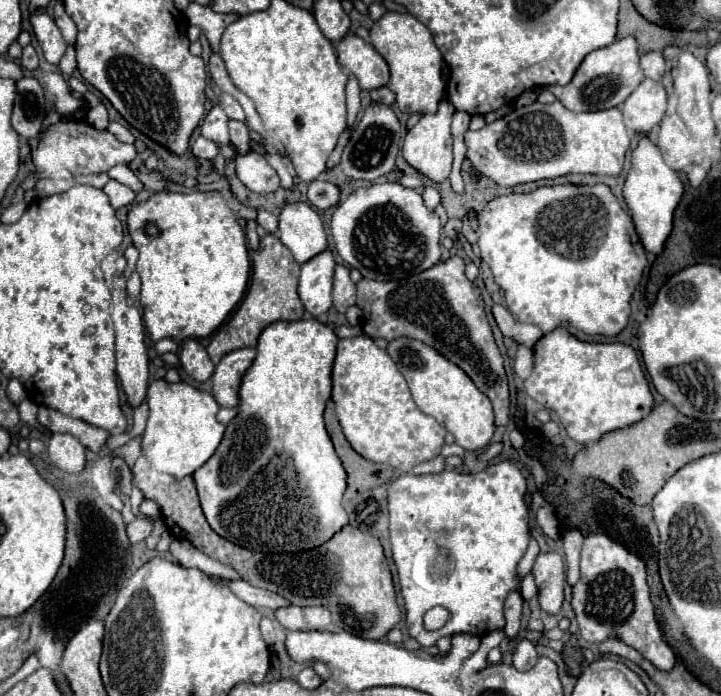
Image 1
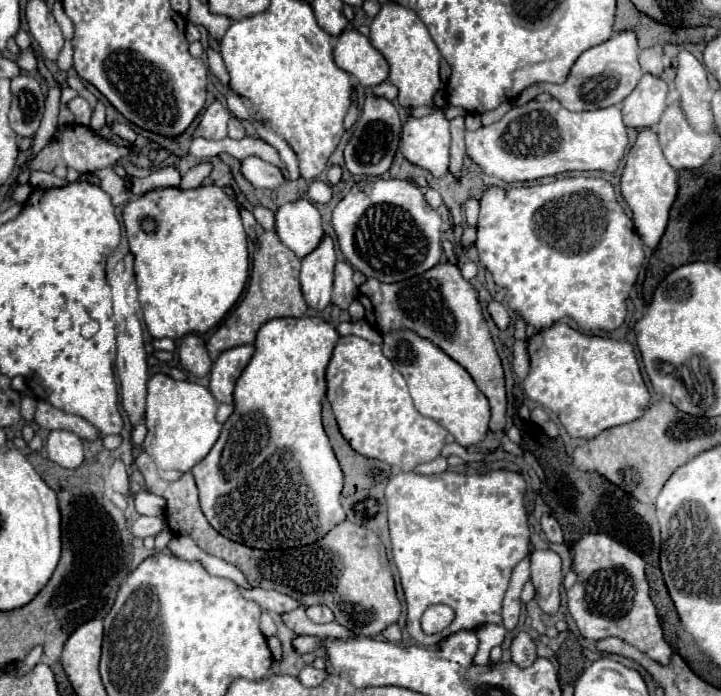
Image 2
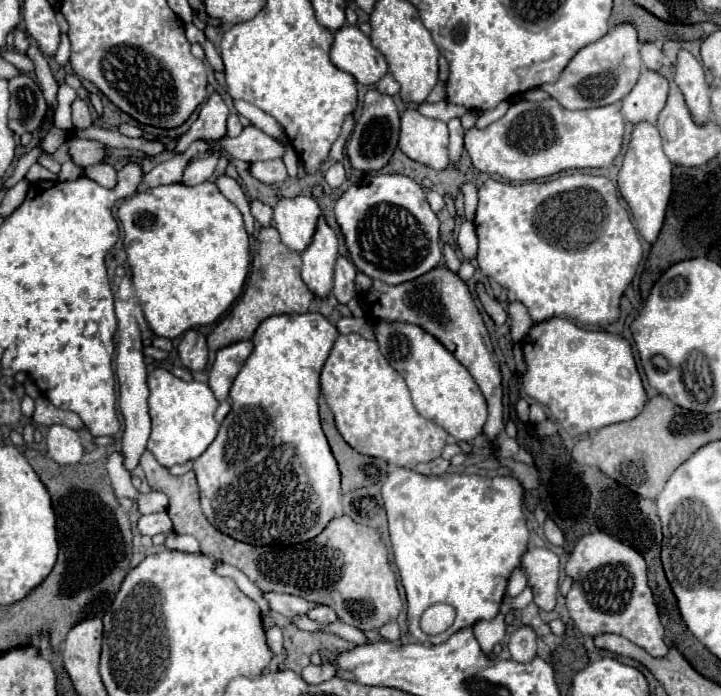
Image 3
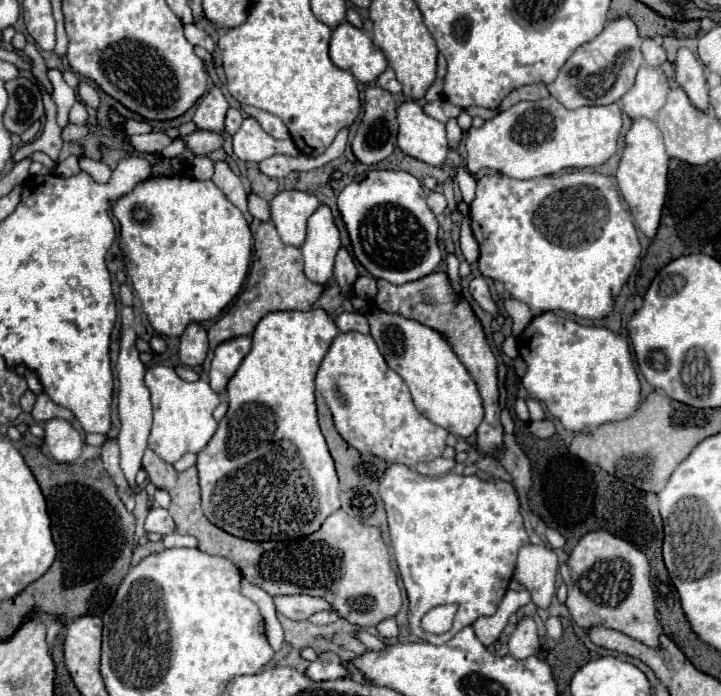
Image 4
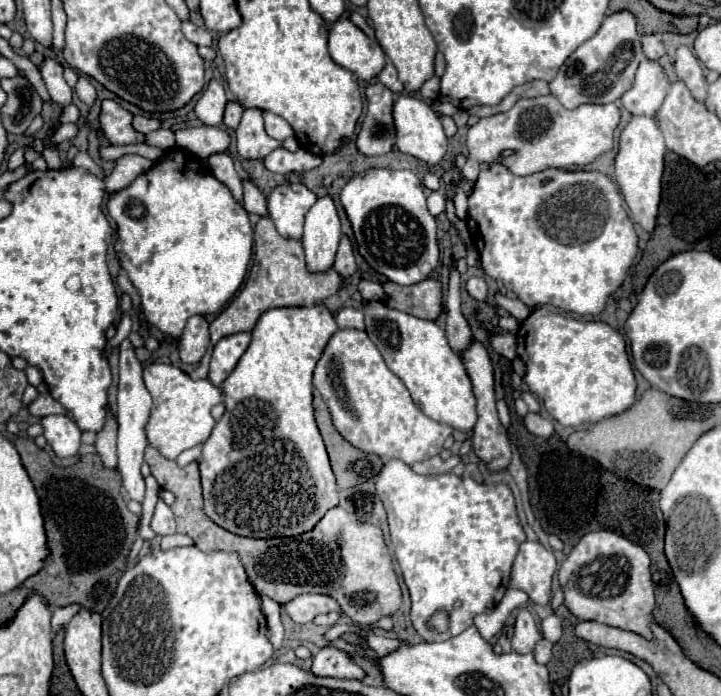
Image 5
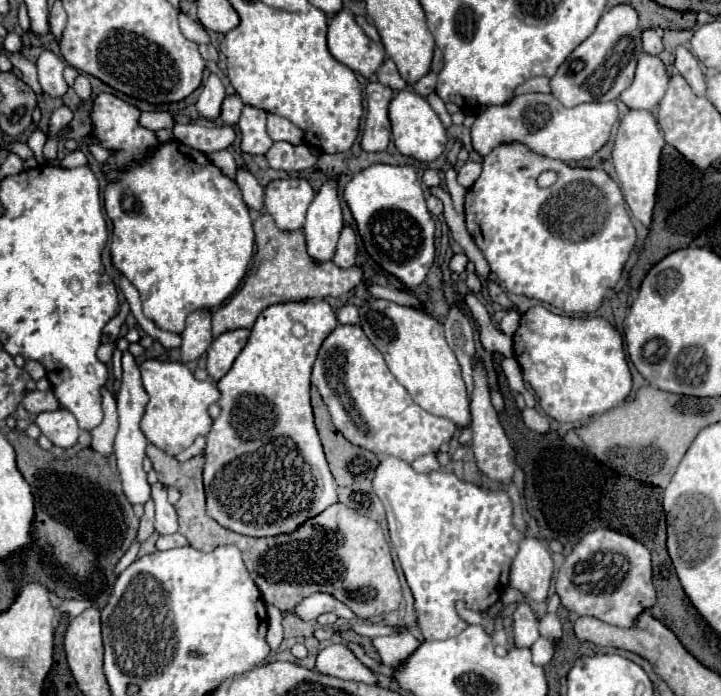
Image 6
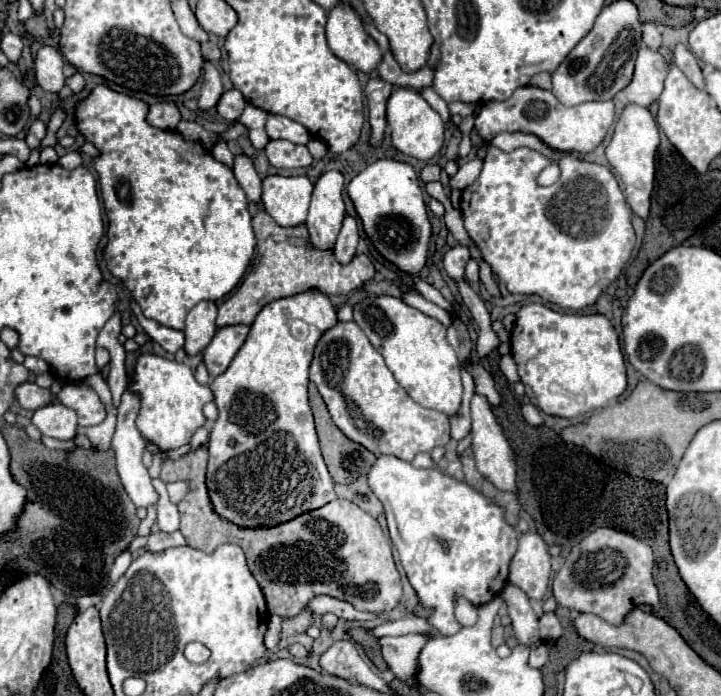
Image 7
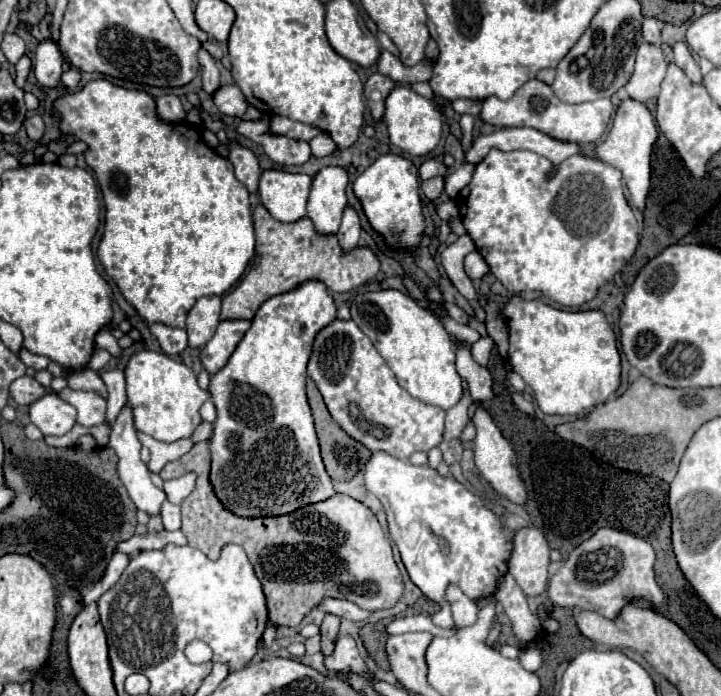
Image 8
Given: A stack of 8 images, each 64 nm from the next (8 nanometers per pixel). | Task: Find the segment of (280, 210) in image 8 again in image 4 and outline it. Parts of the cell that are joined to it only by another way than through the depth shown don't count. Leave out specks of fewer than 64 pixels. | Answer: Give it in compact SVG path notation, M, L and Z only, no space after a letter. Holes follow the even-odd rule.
M282 190L270 202L270 220L274 222L282 242L302 246L306 236L306 220L320 206L318 198L300 190Z

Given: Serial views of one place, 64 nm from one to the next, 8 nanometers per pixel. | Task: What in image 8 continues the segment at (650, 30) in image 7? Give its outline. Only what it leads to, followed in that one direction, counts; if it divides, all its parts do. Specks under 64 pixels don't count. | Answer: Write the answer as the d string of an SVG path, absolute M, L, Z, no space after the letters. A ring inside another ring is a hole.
M644 18L644 40L650 44L660 44L660 22L656 18Z

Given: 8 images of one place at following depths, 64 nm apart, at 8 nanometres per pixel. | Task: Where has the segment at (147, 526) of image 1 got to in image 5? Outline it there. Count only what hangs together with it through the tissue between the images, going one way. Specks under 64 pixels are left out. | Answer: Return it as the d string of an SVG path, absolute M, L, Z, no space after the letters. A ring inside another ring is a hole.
M158 500L156 504L156 512L152 518L152 530L160 536L164 534L174 534L176 532L176 522L174 522L174 514L170 510L170 506L164 500Z

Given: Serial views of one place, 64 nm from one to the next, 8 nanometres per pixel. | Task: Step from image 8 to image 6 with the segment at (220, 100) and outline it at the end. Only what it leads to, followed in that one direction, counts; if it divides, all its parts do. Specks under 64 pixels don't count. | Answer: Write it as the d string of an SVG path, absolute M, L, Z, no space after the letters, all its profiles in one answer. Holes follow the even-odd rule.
M232 94L232 96L226 96L224 102L222 102L222 112L220 112L220 118L226 122L226 124L236 124L236 120L240 118L240 112L242 112L244 104L240 100L238 94Z

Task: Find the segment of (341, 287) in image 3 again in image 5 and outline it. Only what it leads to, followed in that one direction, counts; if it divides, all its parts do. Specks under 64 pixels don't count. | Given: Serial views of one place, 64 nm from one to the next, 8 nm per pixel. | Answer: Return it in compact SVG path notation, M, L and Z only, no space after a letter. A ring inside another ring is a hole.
M342 236L338 252L336 252L334 260L334 268L344 276L350 278L352 274L356 274L356 260L354 260L354 248L348 236Z

